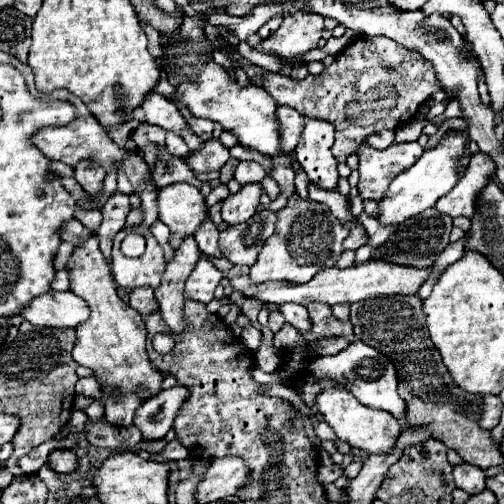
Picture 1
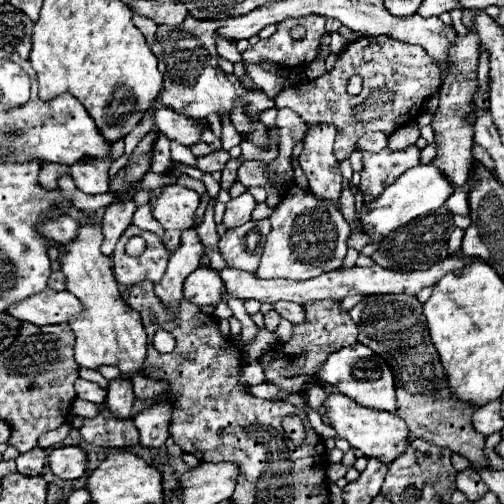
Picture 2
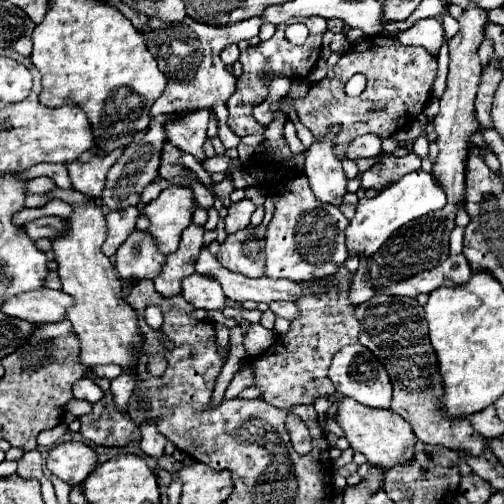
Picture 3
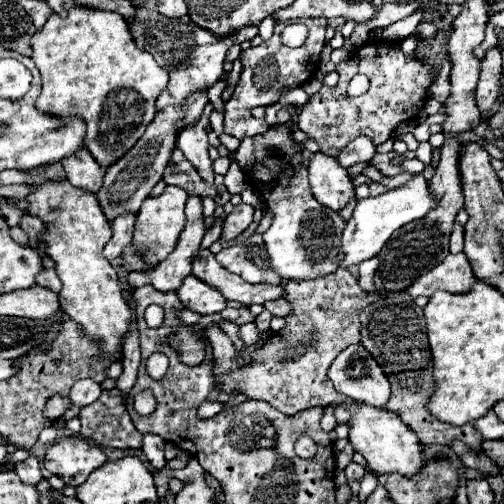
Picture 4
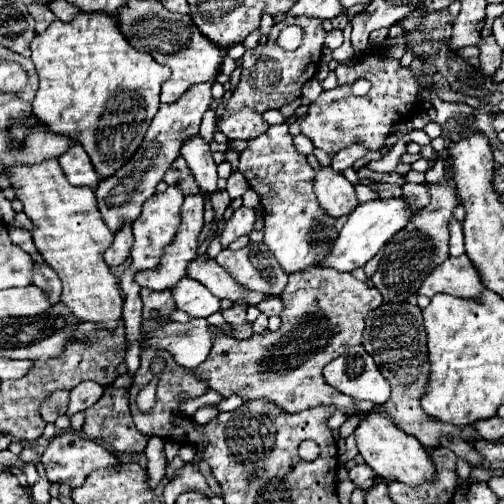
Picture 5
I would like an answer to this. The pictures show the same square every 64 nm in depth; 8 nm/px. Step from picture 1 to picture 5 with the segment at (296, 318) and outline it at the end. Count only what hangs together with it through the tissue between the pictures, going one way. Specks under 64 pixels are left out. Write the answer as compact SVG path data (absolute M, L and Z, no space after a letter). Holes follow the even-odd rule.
M272 296L272 298L262 300L262 302L258 304L258 308L260 308L262 312L266 312L268 316L280 316L282 310L284 310L284 304L282 304L282 300L280 300L278 296Z

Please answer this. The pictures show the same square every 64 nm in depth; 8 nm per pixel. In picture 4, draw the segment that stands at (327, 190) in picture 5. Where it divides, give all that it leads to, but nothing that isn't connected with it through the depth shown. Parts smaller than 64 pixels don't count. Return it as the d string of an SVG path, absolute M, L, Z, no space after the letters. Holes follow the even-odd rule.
M314 152L308 162L308 174L314 198L336 212L340 212L354 196L352 180L334 156Z

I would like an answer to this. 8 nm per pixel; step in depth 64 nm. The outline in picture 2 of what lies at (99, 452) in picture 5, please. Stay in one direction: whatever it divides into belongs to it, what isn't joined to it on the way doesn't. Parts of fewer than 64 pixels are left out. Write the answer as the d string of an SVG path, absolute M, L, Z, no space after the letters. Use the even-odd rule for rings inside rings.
M76 446L54 448L48 456L48 466L62 480L76 480L86 470L86 452Z

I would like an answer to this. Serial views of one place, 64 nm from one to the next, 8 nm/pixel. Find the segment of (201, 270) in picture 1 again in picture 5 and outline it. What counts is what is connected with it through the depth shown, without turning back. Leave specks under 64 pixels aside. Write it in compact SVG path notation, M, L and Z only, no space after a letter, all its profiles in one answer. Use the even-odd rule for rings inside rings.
M182 278L174 288L174 302L180 310L188 312L192 318L208 318L210 314L220 310L220 298L212 296L212 292L208 292L206 286L202 286L200 282L192 280L192 278Z

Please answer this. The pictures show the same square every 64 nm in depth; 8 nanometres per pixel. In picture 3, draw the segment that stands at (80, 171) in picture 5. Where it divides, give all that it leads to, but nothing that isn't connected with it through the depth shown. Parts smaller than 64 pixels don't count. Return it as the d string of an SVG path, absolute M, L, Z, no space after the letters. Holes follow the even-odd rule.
M116 148L104 156L82 154L80 160L74 160L72 164L68 164L72 186L78 192L84 192L86 196L100 198L100 192L104 190L104 184L106 184L108 170L122 154L124 154L124 148Z

